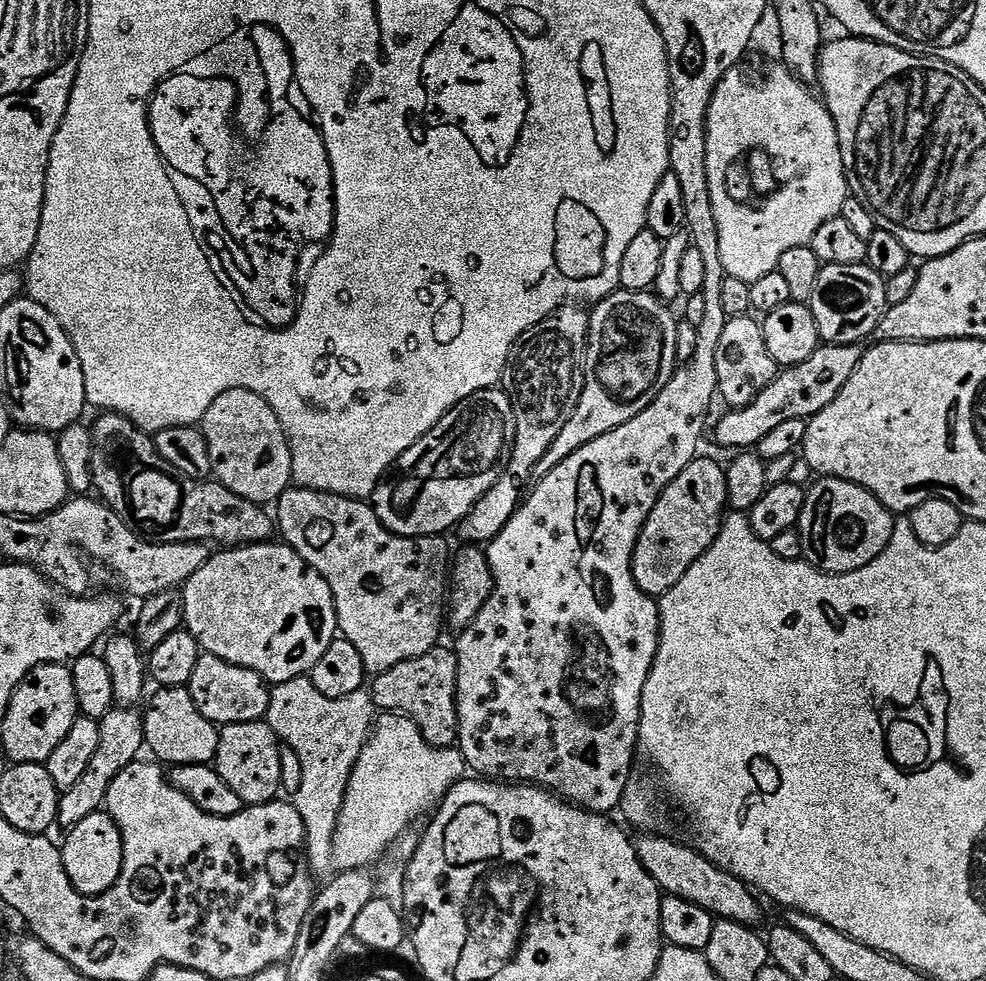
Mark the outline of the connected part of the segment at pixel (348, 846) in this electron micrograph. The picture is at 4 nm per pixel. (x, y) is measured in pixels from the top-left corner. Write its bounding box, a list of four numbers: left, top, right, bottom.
[333,713,468,871]

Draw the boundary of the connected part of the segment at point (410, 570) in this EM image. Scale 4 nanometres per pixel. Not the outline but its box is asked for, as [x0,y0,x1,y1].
[274,486,450,677]

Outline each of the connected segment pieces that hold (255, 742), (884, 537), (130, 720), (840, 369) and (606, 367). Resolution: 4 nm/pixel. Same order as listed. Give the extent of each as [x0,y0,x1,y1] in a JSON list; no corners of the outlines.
[[214,720,282,806],[798,476,895,572],[56,706,145,830],[715,344,865,450],[532,290,678,481]]

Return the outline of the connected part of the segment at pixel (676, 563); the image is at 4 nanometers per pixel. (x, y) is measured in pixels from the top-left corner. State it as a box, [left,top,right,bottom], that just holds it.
[632,459,728,596]

